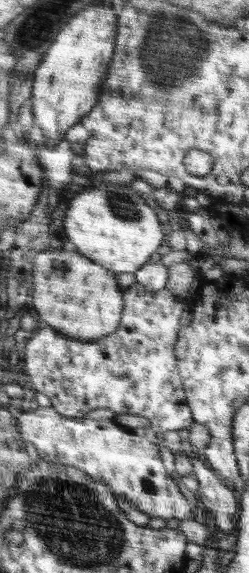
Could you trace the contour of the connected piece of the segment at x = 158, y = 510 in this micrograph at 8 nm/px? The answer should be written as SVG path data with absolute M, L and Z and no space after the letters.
M38 407L30 411L18 410L20 434L24 442L36 448L39 458L60 462L86 472L92 480L106 484L118 498L128 501L136 510L152 518L190 519L195 502L180 484L172 479L164 467L160 449L146 437L136 435L110 420L87 417L68 418L52 407Z

